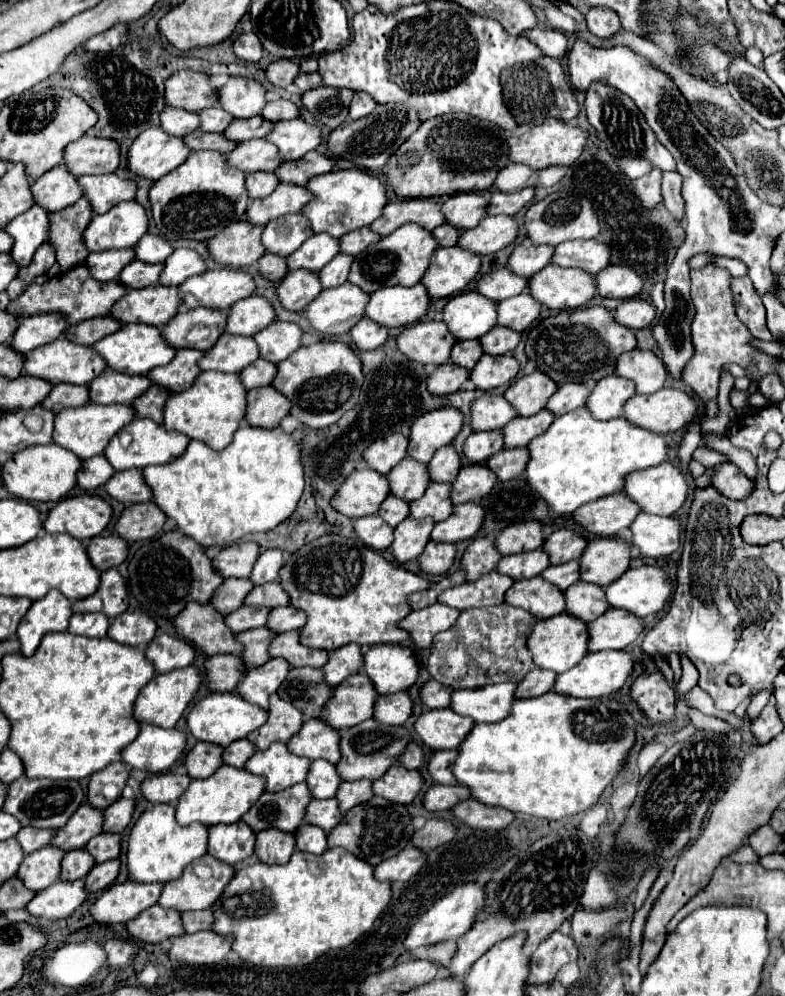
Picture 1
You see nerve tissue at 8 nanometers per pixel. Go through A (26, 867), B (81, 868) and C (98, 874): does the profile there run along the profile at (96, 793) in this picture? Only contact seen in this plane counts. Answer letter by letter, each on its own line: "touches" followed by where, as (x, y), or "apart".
A: apart
B: apart
C: apart

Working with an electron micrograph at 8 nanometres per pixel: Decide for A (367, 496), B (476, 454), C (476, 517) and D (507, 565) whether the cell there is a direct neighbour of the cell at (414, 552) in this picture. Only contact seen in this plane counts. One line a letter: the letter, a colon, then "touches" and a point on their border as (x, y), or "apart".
A: apart
B: apart
C: touches (432, 530)
D: apart

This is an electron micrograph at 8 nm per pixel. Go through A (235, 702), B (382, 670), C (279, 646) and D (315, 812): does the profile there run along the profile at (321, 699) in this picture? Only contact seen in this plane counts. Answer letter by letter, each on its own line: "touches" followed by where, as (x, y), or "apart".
A: apart
B: apart
C: touches (307, 666)
D: apart

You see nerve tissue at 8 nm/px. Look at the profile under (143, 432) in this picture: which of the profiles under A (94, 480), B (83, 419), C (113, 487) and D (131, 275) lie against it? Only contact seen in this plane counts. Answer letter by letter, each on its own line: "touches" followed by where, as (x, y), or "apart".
A: touches (109, 462)
B: touches (116, 433)
C: touches (129, 468)
D: apart

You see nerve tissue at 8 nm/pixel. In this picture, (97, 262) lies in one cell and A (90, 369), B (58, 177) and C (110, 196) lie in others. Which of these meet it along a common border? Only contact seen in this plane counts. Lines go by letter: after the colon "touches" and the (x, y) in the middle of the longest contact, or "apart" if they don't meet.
A: apart
B: apart
C: apart

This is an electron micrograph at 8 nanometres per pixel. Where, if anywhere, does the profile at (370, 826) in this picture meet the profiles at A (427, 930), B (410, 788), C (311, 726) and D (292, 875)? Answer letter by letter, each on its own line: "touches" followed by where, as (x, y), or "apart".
A: apart
B: touches (390, 800)
C: apart
D: touches (352, 854)

